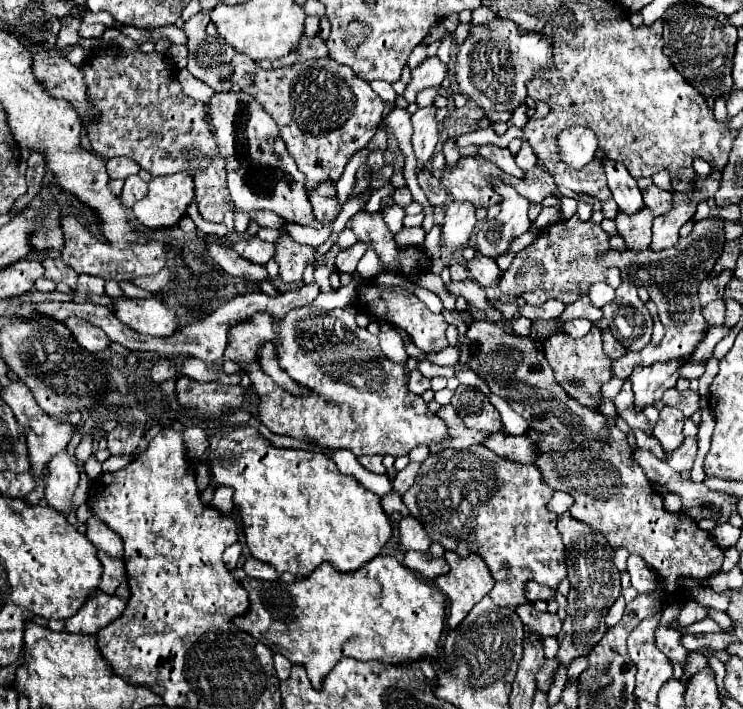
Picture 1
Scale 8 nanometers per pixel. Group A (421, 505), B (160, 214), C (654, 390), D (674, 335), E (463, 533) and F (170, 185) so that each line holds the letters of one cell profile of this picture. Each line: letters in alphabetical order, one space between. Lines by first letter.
A E
B F
C
D

